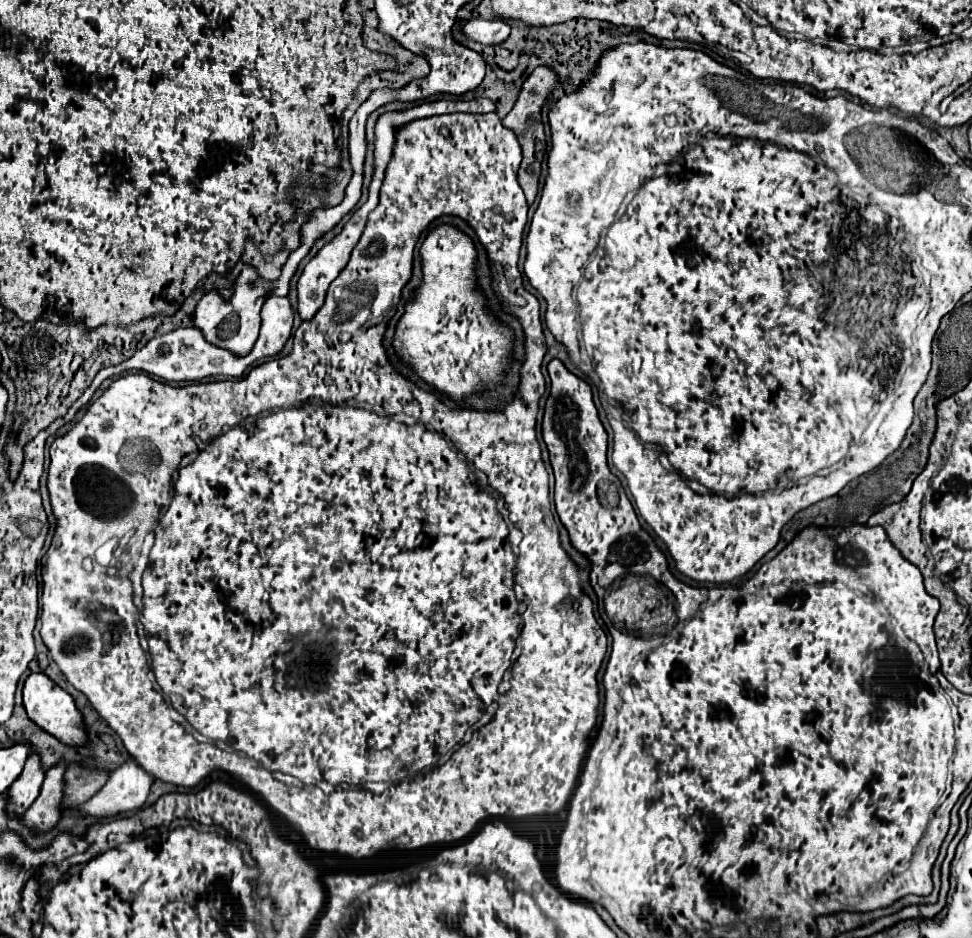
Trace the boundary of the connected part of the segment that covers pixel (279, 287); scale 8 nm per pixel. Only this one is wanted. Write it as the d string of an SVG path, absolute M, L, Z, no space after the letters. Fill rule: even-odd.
M306 216L306 222L302 224L302 230L300 230L300 246L288 256L286 264L282 266L282 272L280 272L280 278L274 280L274 282L262 282L260 280L260 274L254 270L254 266L246 264L244 270L240 272L240 276L234 280L232 284L232 298L230 300L224 300L222 294L218 290L212 290L212 292L206 292L204 298L200 300L196 312L194 312L194 324L196 328L202 328L204 336L212 342L212 344L218 344L238 356L244 356L244 352L250 352L250 348L254 346L254 342L258 340L258 334L260 334L260 310L262 310L262 304L268 296L286 296L288 294L288 286L290 286L290 278L292 274L296 272L296 266L298 262L308 254L308 250L312 248L314 240L320 238L318 236L318 228L314 228L314 222L310 220L310 216ZM230 314L236 314L238 322L230 322Z

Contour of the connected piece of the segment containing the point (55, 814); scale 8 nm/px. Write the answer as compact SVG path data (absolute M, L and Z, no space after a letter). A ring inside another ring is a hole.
M60 760L58 764L54 764L48 772L46 772L46 780L42 784L42 792L36 798L36 802L26 810L24 814L24 822L32 828L36 828L38 832L50 830L58 824L60 820L60 802L64 796L64 774L66 768L70 764L66 760Z

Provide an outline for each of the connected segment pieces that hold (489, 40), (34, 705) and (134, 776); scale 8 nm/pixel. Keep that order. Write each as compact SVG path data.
M472 12L472 18L464 26L464 34L470 40L476 40L480 44L496 44L510 36L512 26L502 18L480 18L476 12Z
M44 672L30 674L24 682L22 694L24 694L24 708L28 712L28 718L34 720L40 728L44 728L64 744L70 744L70 746L86 744L86 734L84 734L84 728L80 728L82 720L74 704L74 698L66 690L62 690L50 676L46 676Z
M130 756L120 768L110 774L108 784L104 784L104 788L96 796L92 796L82 806L82 810L84 814L92 816L108 816L124 810L138 810L148 798L154 780L156 778L150 776L144 768L140 768L134 756Z

